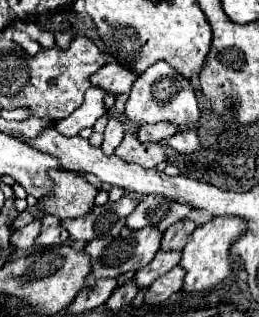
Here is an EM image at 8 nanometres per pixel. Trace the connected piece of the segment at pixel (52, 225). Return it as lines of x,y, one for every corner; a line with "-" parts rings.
45,215
43,217
43,229
41,229
41,235
37,237
35,245
43,245
43,247
49,247
49,245
59,245
63,241
69,239
69,233
65,231
63,235
63,227
61,227
61,219
53,217
53,215

